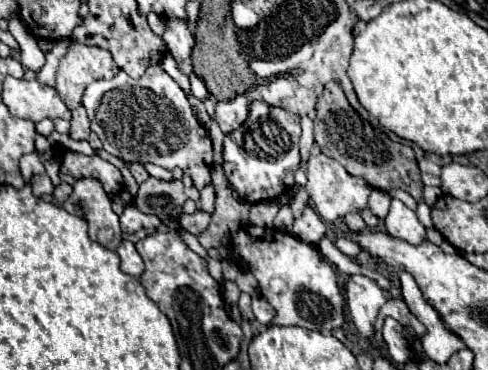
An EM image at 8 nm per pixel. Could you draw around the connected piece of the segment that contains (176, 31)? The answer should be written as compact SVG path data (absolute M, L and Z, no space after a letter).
M168 19L162 39L166 41L168 53L176 59L178 65L184 65L190 59L194 47L194 35L184 19Z

